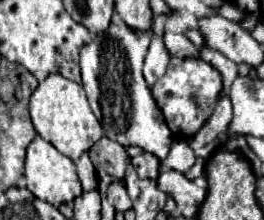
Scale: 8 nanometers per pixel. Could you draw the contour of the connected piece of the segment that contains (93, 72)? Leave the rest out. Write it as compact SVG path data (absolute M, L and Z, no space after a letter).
M123 22L111 26L105 32L93 34L91 42L79 50L81 82L87 92L89 104L99 118L107 138L127 146L143 148L165 160L171 146L171 130L167 128L161 110L155 104L151 88L143 78L143 58L147 54L151 32L135 30Z

